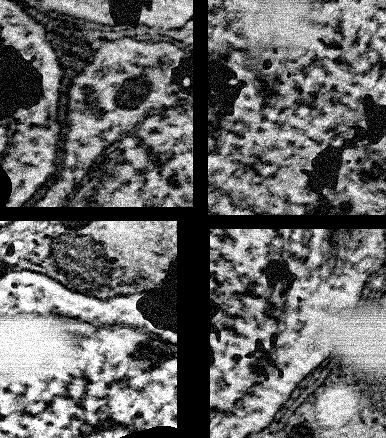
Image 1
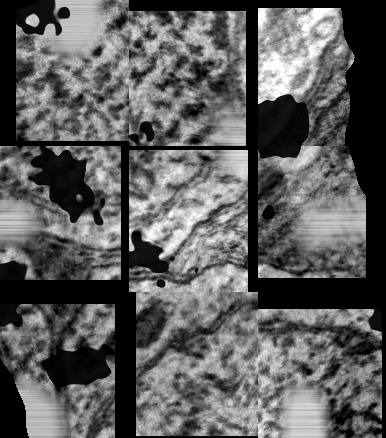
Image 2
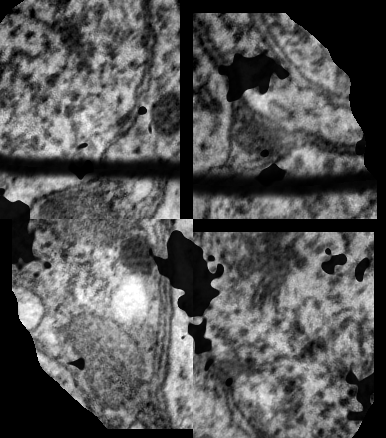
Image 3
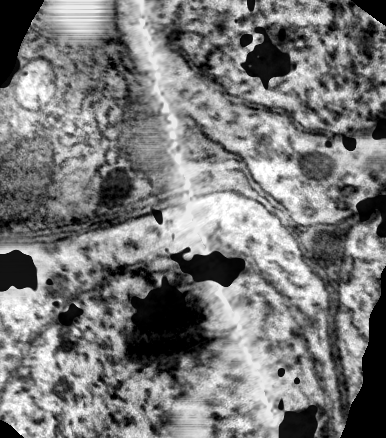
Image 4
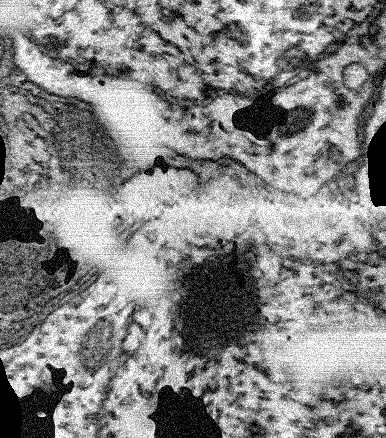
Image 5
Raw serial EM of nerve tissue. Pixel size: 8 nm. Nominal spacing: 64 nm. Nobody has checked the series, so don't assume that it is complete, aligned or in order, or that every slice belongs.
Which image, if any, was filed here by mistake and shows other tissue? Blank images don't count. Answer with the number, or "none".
none

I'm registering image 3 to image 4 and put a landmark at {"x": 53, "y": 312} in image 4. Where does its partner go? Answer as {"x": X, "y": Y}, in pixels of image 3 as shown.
{"x": 217, "y": 379}

